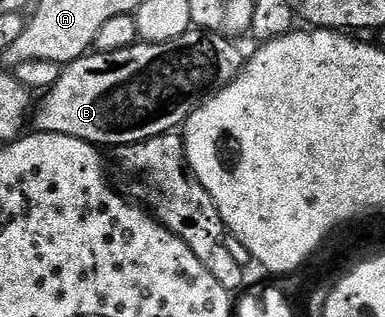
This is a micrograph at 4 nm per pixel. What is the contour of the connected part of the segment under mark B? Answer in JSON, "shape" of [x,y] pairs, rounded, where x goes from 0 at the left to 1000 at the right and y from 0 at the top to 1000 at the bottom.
{"shape":[[[491,91],[475,114],[442,132],[353,132],[340,151],[304,164],[234,164],[161,218],[153,252],[94,325],[81,360],[99,413],[112,423],[184,429],[255,467],[291,467],[392,442],[478,401],[504,347],[545,297],[577,284],[616,243],[631,205],[623,142],[608,139],[571,101]]]}

